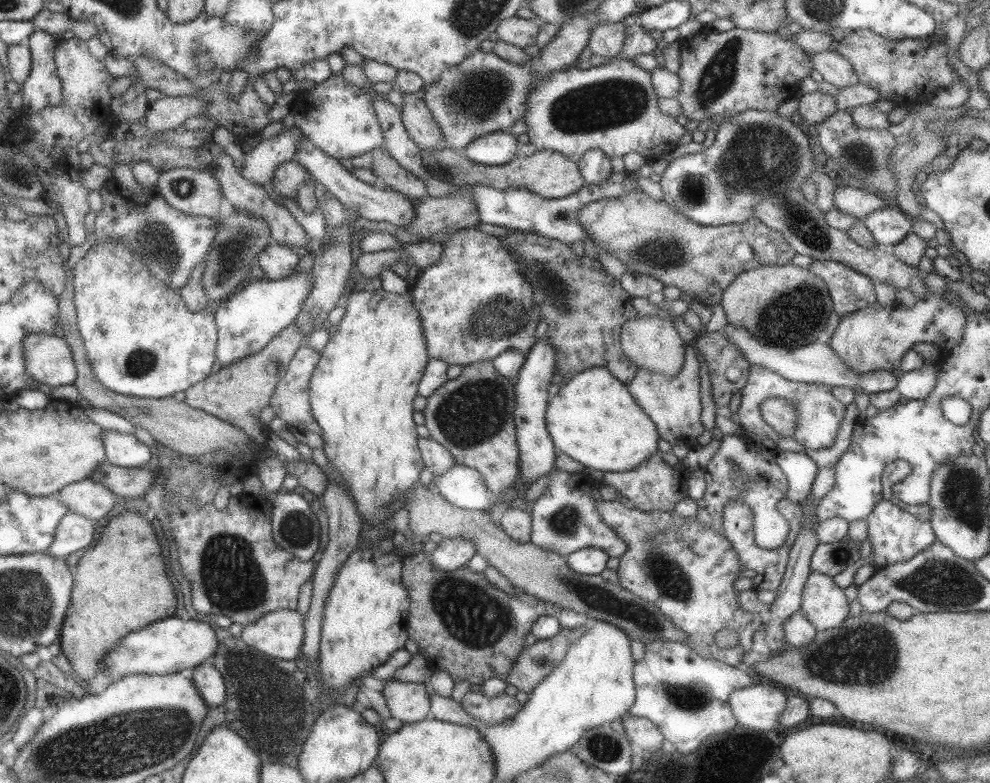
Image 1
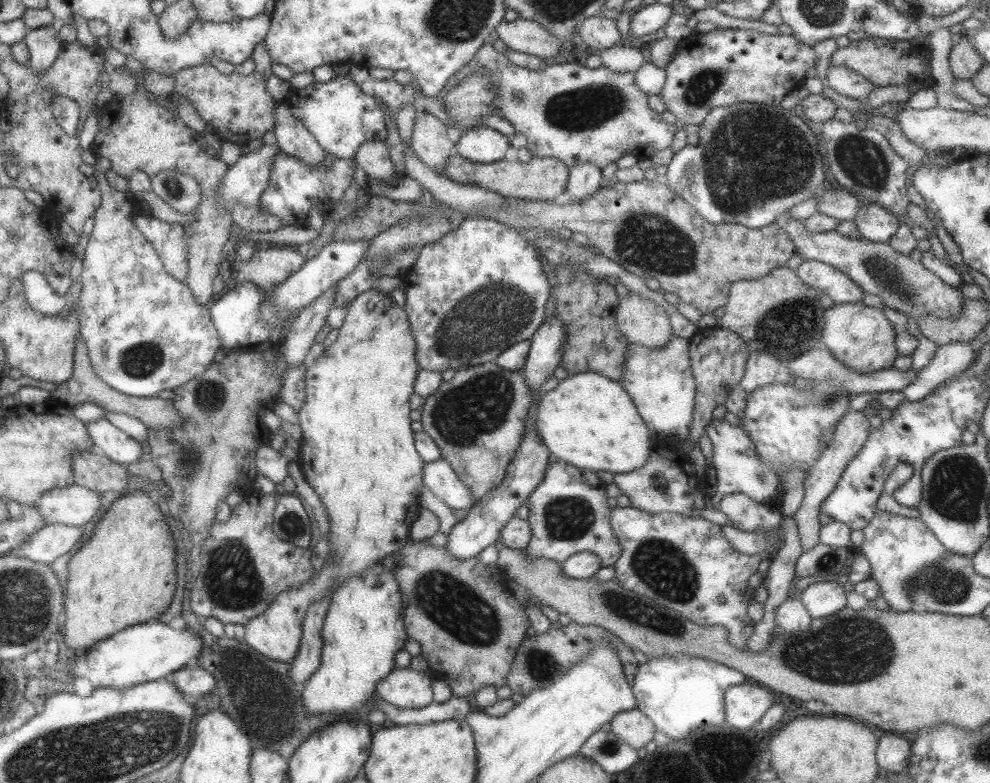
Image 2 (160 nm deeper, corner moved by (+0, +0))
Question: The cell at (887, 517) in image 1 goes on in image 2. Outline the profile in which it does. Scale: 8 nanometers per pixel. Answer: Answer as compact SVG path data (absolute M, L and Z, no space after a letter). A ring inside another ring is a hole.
M876 510L870 521L862 528L864 539L859 550L870 564L870 578L878 586L878 594L891 611L911 611L908 595L910 580L926 566L947 558L950 552L935 538L935 535L917 518L897 516Z

